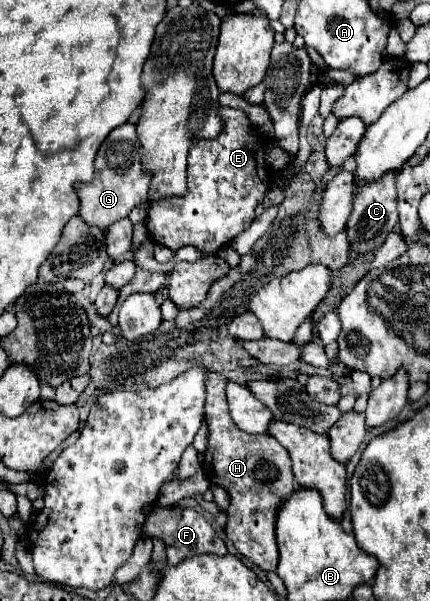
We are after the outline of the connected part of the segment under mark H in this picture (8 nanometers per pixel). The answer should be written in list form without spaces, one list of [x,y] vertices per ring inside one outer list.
[[[211,372],[205,378],[205,420],[209,426],[209,444],[203,456],[203,472],[211,484],[227,490],[231,504],[227,508],[225,532],[233,540],[235,548],[255,562],[261,570],[269,572],[277,568],[279,550],[275,538],[277,510],[295,492],[291,458],[289,452],[271,434],[245,434],[237,428],[229,414],[225,386],[227,378],[223,374]]]

